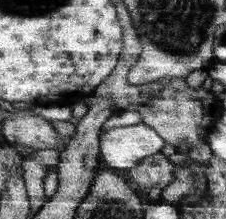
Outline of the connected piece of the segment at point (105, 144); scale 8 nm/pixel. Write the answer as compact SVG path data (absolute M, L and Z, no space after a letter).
M137 124L137 126L121 126L121 128L113 128L109 132L103 132L103 140L101 140L101 150L103 150L103 160L107 162L107 166L113 170L129 170L129 168L137 168L145 158L155 156L163 150L163 146L167 144L167 140L151 126L147 124Z

